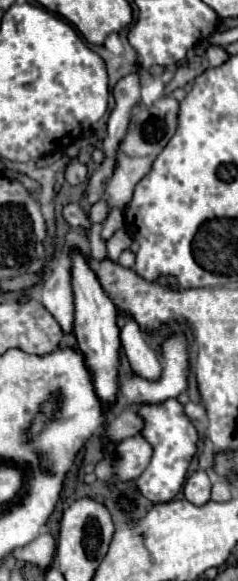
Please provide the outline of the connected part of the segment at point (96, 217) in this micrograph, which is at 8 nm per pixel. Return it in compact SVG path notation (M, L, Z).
M102 198L102 200L94 202L94 204L90 206L90 210L88 210L88 216L90 216L92 224L98 224L98 222L104 222L104 218L108 216L108 204L106 204L106 200Z

